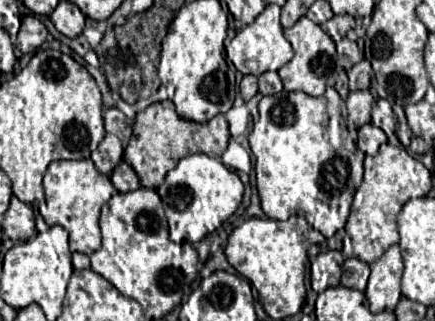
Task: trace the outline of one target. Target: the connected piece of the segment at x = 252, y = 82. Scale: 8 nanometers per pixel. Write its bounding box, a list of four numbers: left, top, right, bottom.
[239,75,257,101]

